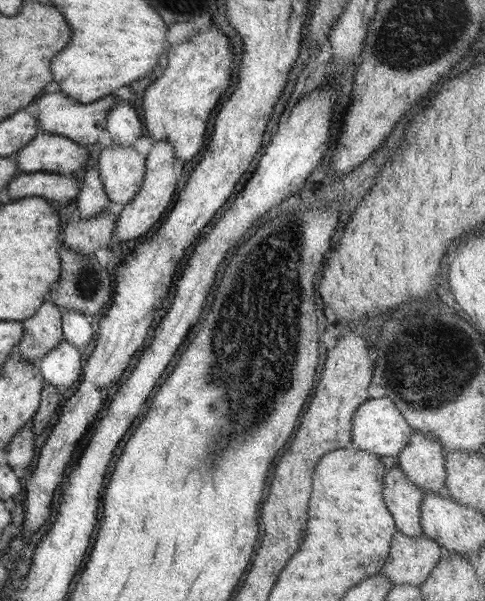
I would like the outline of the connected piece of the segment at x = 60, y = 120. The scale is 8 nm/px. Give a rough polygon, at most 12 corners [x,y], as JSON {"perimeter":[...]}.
{"perimeter":[[61,92],[35,100],[43,133],[92,146],[118,105],[111,94],[90,104]]}

